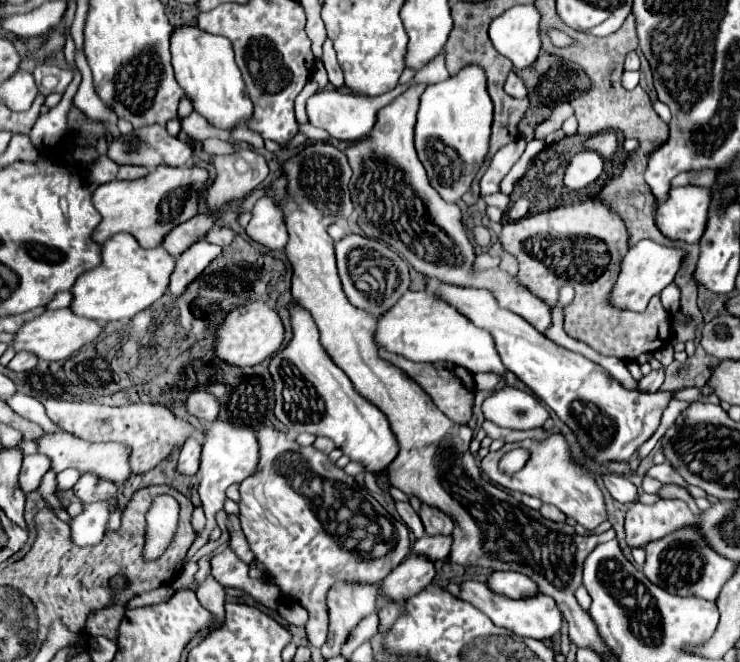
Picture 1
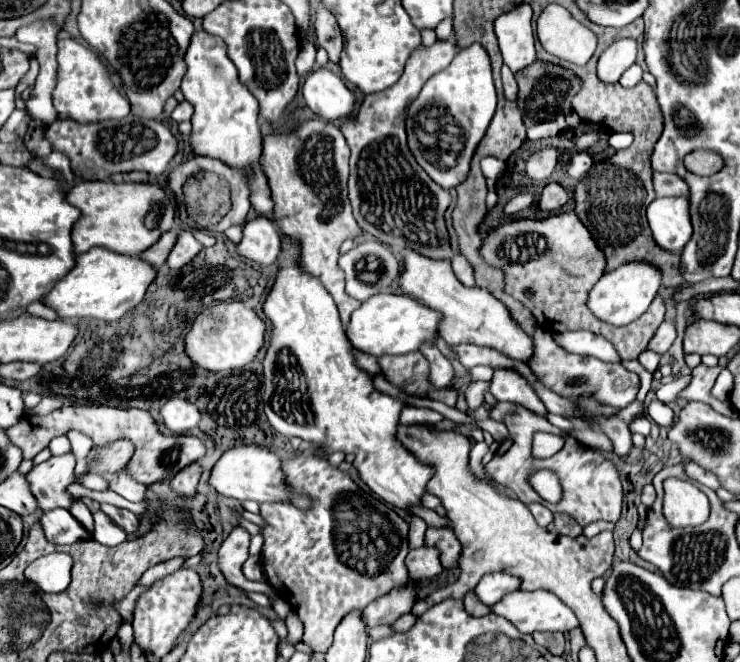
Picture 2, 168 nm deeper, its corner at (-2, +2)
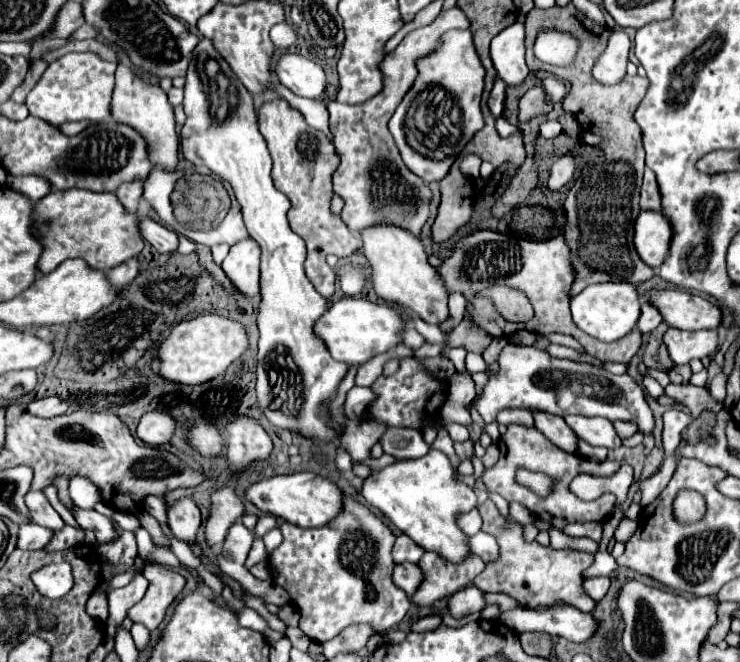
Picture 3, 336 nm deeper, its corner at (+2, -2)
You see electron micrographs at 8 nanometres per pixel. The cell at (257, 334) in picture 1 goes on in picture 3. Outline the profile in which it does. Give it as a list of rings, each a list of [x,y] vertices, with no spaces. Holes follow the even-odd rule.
[[[204,314],[196,316],[192,320],[180,322],[174,326],[170,336],[158,346],[158,374],[162,378],[168,378],[168,382],[180,382],[180,384],[204,384],[220,374],[226,372],[230,364],[234,364],[246,350],[248,340],[244,328],[220,314]]]

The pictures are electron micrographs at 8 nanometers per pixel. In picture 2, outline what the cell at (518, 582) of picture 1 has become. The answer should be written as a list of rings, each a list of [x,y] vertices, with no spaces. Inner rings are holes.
[[[488,574],[476,586],[476,596],[492,606],[504,598],[504,594],[520,590],[520,578],[512,574]]]

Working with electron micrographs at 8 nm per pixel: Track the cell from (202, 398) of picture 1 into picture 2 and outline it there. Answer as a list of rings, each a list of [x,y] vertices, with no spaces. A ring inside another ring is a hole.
[[[180,398],[166,402],[160,408],[160,414],[162,414],[162,424],[174,434],[186,434],[188,430],[200,424],[200,410],[196,410],[192,402],[184,402]]]

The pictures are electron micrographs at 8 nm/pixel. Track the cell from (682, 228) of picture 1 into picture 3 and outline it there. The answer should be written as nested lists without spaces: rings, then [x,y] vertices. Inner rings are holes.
[[[644,210],[636,218],[634,246],[646,266],[662,266],[672,240],[672,226],[662,212]]]

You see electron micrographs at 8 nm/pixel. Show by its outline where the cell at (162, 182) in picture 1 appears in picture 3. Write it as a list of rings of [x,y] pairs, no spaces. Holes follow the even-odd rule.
[[[56,190],[34,202],[32,210],[36,236],[42,244],[38,272],[48,274],[68,258],[82,258],[94,270],[110,270],[144,248],[138,232],[136,214],[126,214],[114,194],[98,194],[88,190]]]

